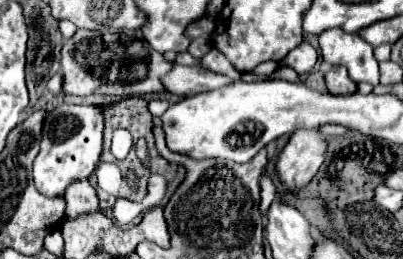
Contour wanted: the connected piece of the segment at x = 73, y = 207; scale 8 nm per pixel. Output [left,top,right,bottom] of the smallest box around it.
[66,182,100,218]

